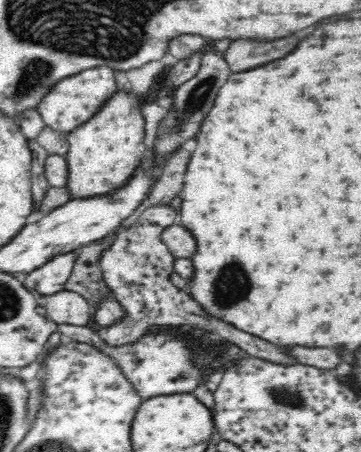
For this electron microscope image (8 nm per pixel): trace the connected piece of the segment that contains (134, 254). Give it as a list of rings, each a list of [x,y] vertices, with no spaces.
[[[145,204],[128,223],[120,226],[120,228],[116,230],[114,238],[108,235],[108,237],[112,239],[112,242],[108,242],[108,248],[102,250],[99,267],[102,269],[102,278],[106,285],[108,285],[108,290],[110,290],[112,298],[116,299],[116,301],[120,303],[120,307],[124,308],[124,318],[120,318],[118,322],[114,322],[111,326],[100,328],[99,336],[102,337],[102,340],[104,340],[108,346],[124,346],[124,344],[136,342],[142,334],[145,334],[147,330],[150,330],[152,327],[188,326],[196,327],[204,331],[212,331],[214,334],[217,334],[218,339],[240,347],[247,356],[252,356],[255,359],[262,359],[282,365],[295,365],[296,363],[300,363],[297,362],[297,358],[294,358],[287,349],[272,344],[270,341],[265,341],[248,333],[236,330],[216,317],[210,317],[210,315],[186,293],[185,289],[178,289],[170,279],[168,279],[168,276],[175,271],[175,256],[170,252],[166,244],[163,243],[161,234],[164,229],[174,224],[174,219],[178,215],[178,208],[170,204]]]

